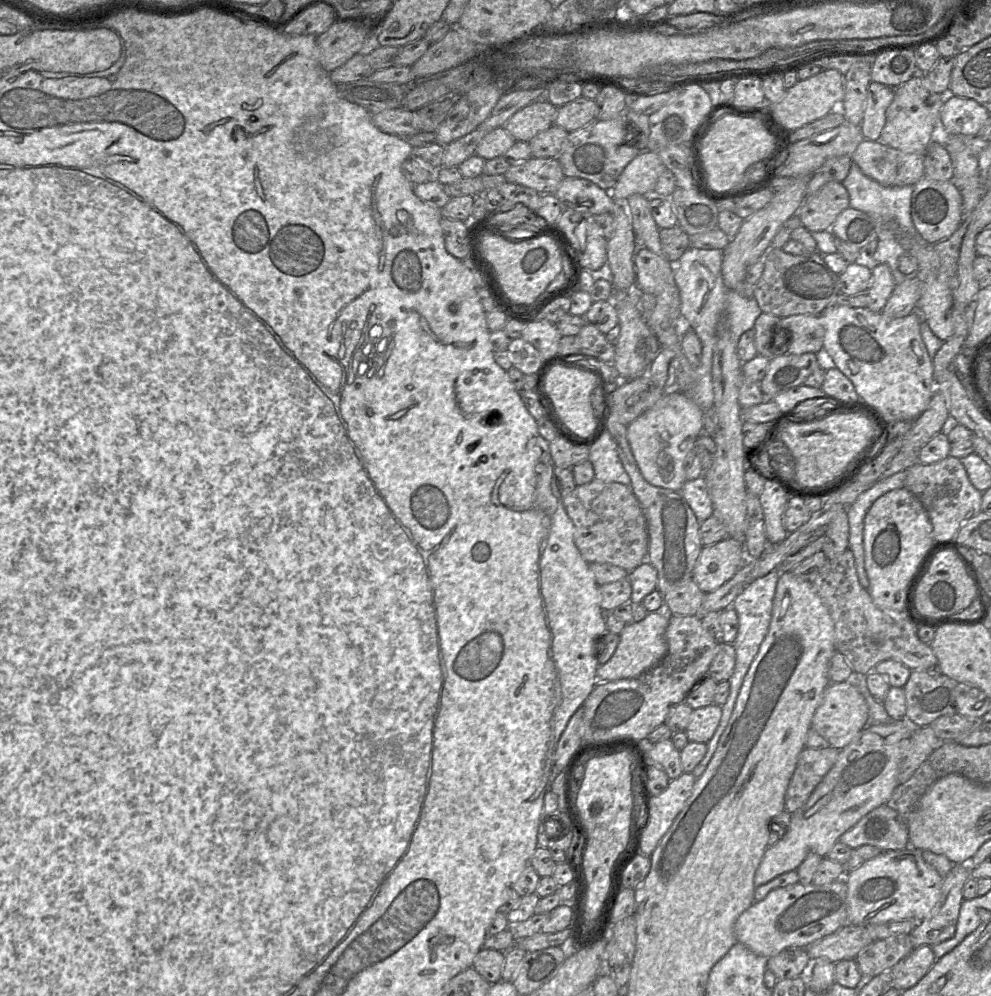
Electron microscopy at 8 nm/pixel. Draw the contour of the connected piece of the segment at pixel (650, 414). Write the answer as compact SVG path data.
M682 392L666 393L653 407L627 425L626 437L633 457L645 480L656 487L680 491L687 481L684 468L685 459L694 448L702 429L702 408Z

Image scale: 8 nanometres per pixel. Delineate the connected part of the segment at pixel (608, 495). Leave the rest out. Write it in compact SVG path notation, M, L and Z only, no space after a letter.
M597 479L575 489L563 498L566 513L575 526L574 541L587 563L609 563L625 569L628 574L647 559L647 521L642 507L630 486L621 483L604 483Z

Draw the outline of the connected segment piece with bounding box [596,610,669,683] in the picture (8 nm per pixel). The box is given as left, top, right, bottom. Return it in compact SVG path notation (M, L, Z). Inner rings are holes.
M665 610L651 612L640 622L626 624L619 634L619 644L610 660L597 668L597 683L636 678L658 665L668 651L665 631L669 614Z

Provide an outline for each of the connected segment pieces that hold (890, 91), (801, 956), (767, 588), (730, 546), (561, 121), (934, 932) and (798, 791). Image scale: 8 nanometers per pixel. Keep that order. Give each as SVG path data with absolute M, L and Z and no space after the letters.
M878 82L868 87L865 111L860 126L862 136L871 141L880 139L886 123L886 111L892 103L895 89Z
M788 948L779 954L769 957L767 968L778 980L799 977L806 969L810 957L804 948Z
M775 569L769 572L767 575L754 580L733 601L732 608L736 611L738 615L739 629L737 637L735 641L732 643L736 652L736 660L733 674L728 679L730 685L730 692L725 704L722 705L722 715L719 725L717 726L712 738L707 742L707 751L700 763L692 771L692 774L696 779L704 773L717 748L718 741L723 731L725 730L734 710L735 703L740 688L742 686L744 677L748 672L748 669L752 661L757 655L762 641L767 635L772 617L773 599L780 574L781 570Z
M726 537L702 548L693 580L702 592L711 593L732 579L746 559L743 541Z
M580 96L574 101L557 107L554 125L572 132L597 120L597 117L598 106L595 101Z
M967 863L954 864L942 884L941 898L931 914L910 933L914 948L934 946L950 939L956 931L963 887L970 877Z
M805 747L800 752L785 793L785 811L792 814L806 803L813 790L835 764L839 752L839 749L833 747Z

